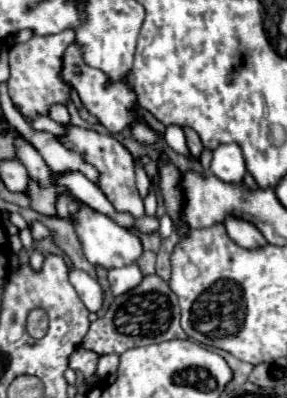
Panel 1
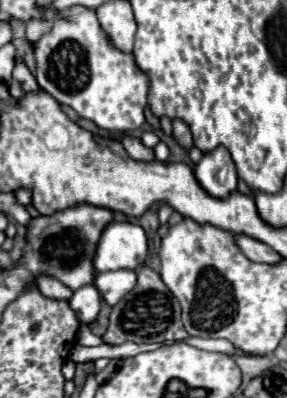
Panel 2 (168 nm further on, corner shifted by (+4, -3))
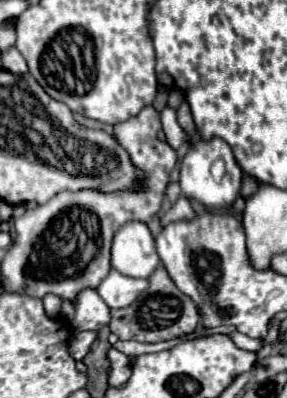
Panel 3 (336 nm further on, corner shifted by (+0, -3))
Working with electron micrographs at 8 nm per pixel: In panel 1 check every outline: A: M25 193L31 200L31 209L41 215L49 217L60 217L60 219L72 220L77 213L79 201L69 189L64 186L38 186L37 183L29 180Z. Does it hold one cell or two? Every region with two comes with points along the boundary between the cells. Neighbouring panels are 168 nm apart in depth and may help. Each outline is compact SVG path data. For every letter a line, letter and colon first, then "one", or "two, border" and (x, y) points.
A: two, border (68, 192), (63, 191), (55, 198), (54, 208), (57, 215)

